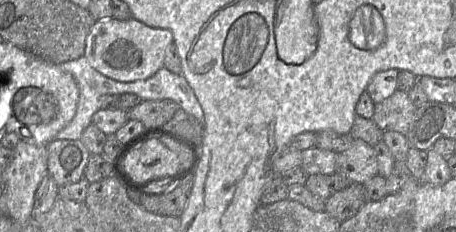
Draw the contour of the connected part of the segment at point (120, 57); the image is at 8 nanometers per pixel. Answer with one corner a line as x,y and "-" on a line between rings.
130,18
96,20
86,38
84,57
104,76
121,81
134,82
153,76
163,67
166,49
173,44
169,29
154,28

